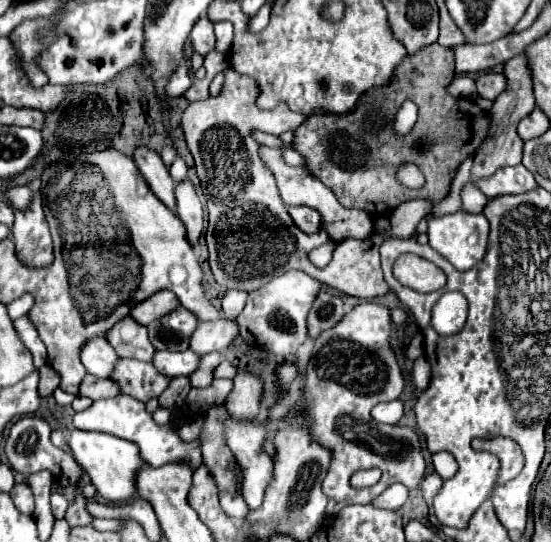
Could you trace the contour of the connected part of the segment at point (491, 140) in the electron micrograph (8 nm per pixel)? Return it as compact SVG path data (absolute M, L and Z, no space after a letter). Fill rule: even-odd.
M515 56L505 64L505 76L507 76L507 90L497 96L493 108L491 108L491 130L483 144L479 146L475 158L473 158L473 168L471 168L471 178L469 184L475 184L481 178L493 176L499 168L503 166L517 166L521 164L523 156L523 140L517 134L517 124L521 118L525 118L533 108L535 108L535 96L533 96L533 80L531 80L531 68L527 64L527 56Z

